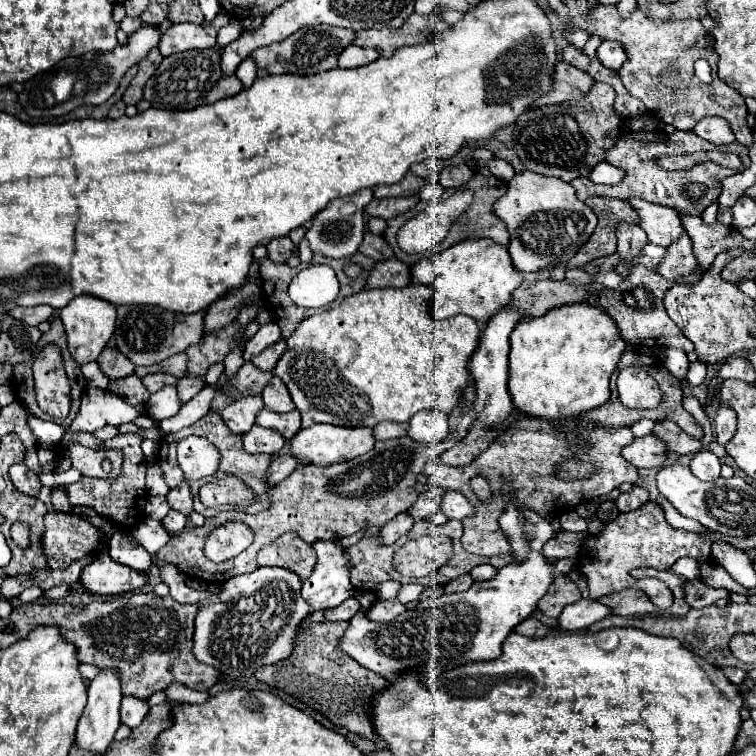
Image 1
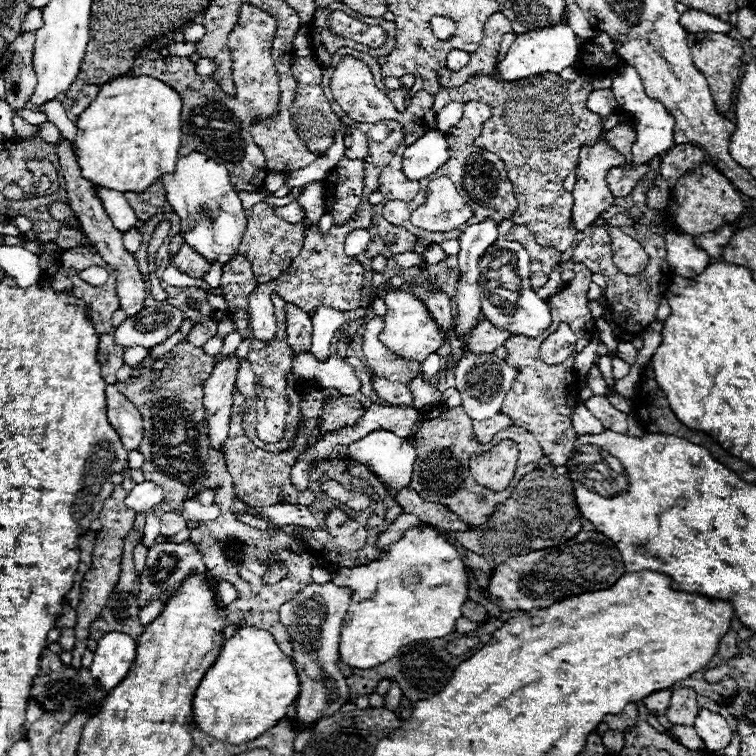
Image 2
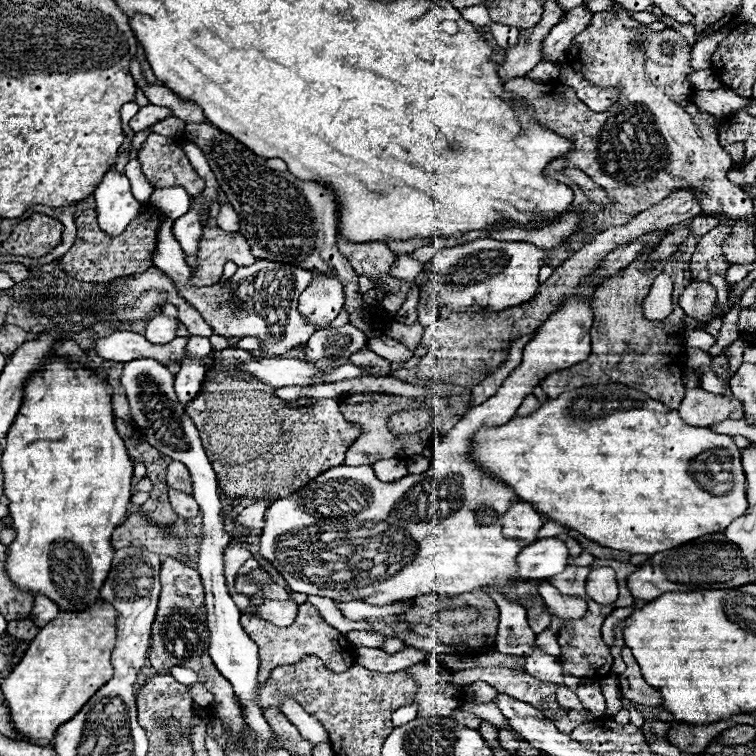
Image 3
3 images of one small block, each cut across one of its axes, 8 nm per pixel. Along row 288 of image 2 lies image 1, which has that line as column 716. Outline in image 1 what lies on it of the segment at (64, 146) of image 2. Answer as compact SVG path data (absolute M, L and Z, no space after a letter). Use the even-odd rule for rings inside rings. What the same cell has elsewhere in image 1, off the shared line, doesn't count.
M710 116L710 118L700 120L700 122L694 126L694 132L696 132L700 138L704 138L704 140L716 144L716 146L734 142L734 132L730 130L730 124L728 124L724 118L718 118L718 116Z

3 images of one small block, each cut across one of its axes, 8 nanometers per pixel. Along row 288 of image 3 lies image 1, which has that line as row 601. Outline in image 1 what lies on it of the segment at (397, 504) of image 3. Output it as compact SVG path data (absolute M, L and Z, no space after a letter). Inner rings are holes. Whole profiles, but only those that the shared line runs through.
M578 600L566 606L566 610L562 610L562 614L558 616L558 626L566 632L580 632L608 614L610 608L600 606L600 602L596 600Z

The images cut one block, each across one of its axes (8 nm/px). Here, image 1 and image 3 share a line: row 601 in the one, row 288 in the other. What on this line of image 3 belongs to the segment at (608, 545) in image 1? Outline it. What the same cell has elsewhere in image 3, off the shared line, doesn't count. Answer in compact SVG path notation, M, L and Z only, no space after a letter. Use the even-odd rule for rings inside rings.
M667 273L660 274L642 302L642 314L650 320L662 320L672 312L673 281Z

